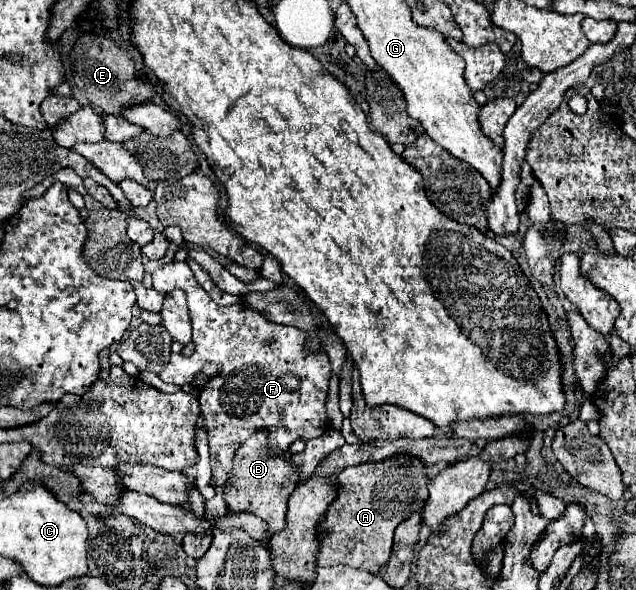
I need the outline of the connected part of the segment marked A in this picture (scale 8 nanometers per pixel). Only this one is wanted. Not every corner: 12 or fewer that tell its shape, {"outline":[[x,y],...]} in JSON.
{"outline":[[409,454],[349,466],[317,566],[377,574],[395,528],[425,504]]}

